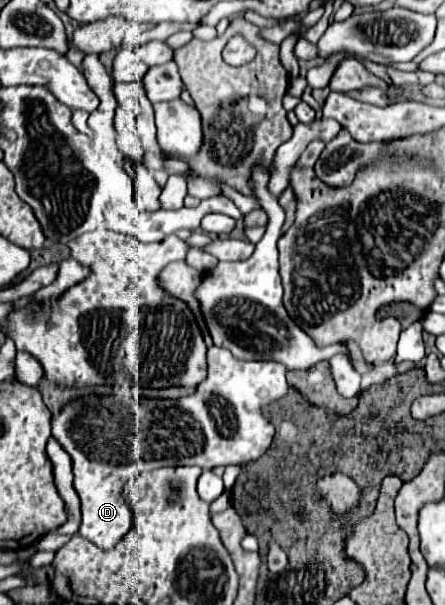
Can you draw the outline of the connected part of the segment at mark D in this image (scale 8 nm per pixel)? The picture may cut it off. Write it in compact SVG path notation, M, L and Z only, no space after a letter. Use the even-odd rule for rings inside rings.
M217 346L209 348L207 364L209 376L203 384L197 386L195 394L181 400L143 400L145 416L139 430L131 430L131 442L127 442L127 430L121 426L121 422L117 422L117 414L111 412L111 404L105 404L105 398L79 398L67 404L59 416L53 416L51 432L73 460L73 488L81 498L83 514L79 534L97 548L113 548L133 526L133 510L129 508L129 502L123 494L125 484L129 484L133 476L163 466L201 466L203 470L213 470L215 466L247 464L261 458L271 446L275 428L263 416L263 406L287 396L289 384L285 380L285 366L277 362L243 362L237 360L229 350ZM191 418L199 424L201 432L191 432Z

